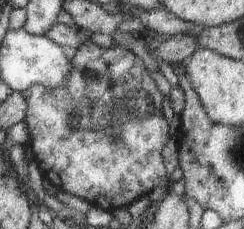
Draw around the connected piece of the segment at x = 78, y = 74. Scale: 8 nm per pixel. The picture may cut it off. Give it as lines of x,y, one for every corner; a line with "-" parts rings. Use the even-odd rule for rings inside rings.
92,40
84,41
71,51
71,69
60,88
32,85
21,93
27,104
23,121
29,132
28,147
42,176
58,190
113,213
148,196
154,188
167,188
162,149
172,136
168,133
168,119
163,115
164,96
142,60
125,47
103,49

